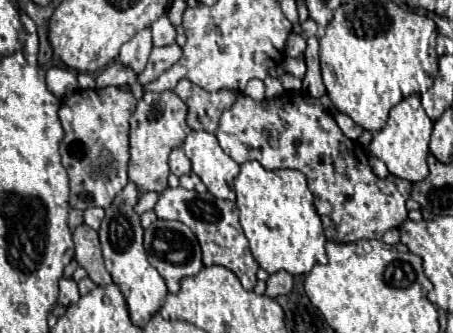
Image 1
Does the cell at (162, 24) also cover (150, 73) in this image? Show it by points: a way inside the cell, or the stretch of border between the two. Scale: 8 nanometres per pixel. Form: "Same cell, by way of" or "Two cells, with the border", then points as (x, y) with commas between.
Two cells, with the border (154, 46), (162, 47), (170, 45), (171, 43), (175, 42)

